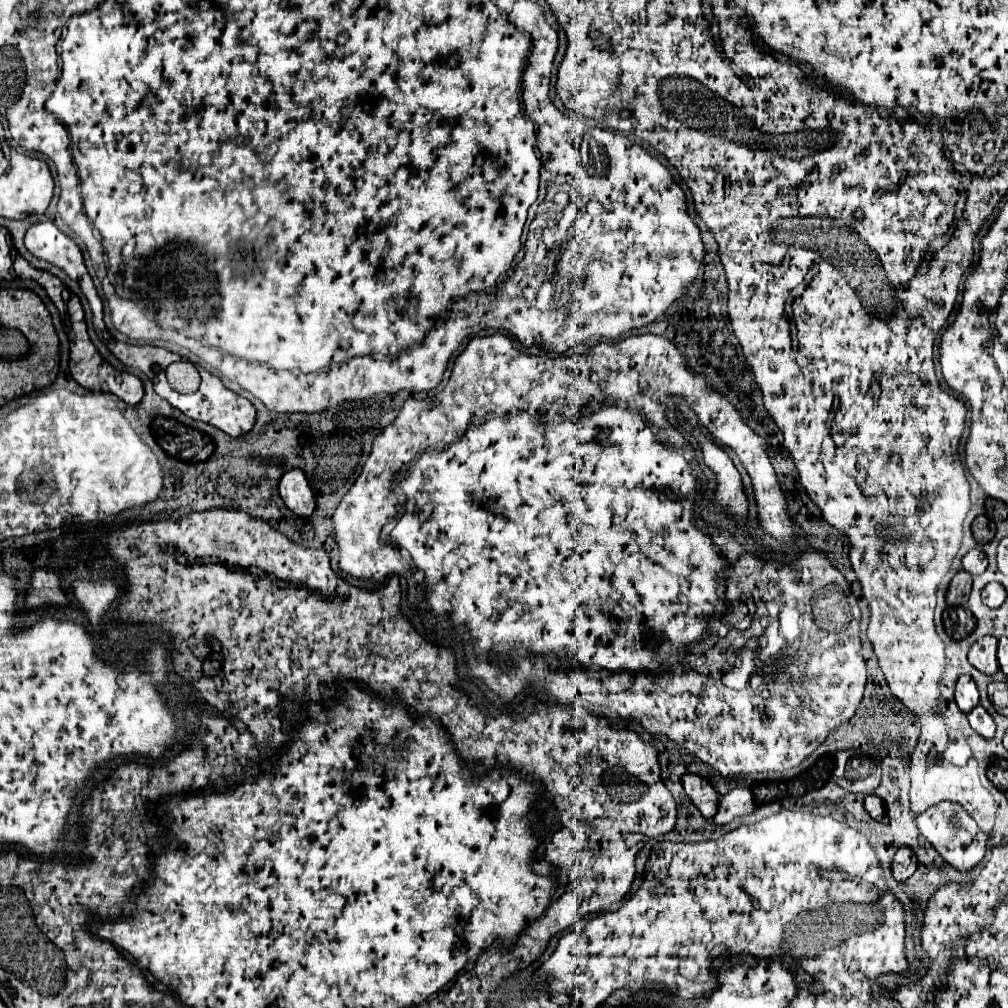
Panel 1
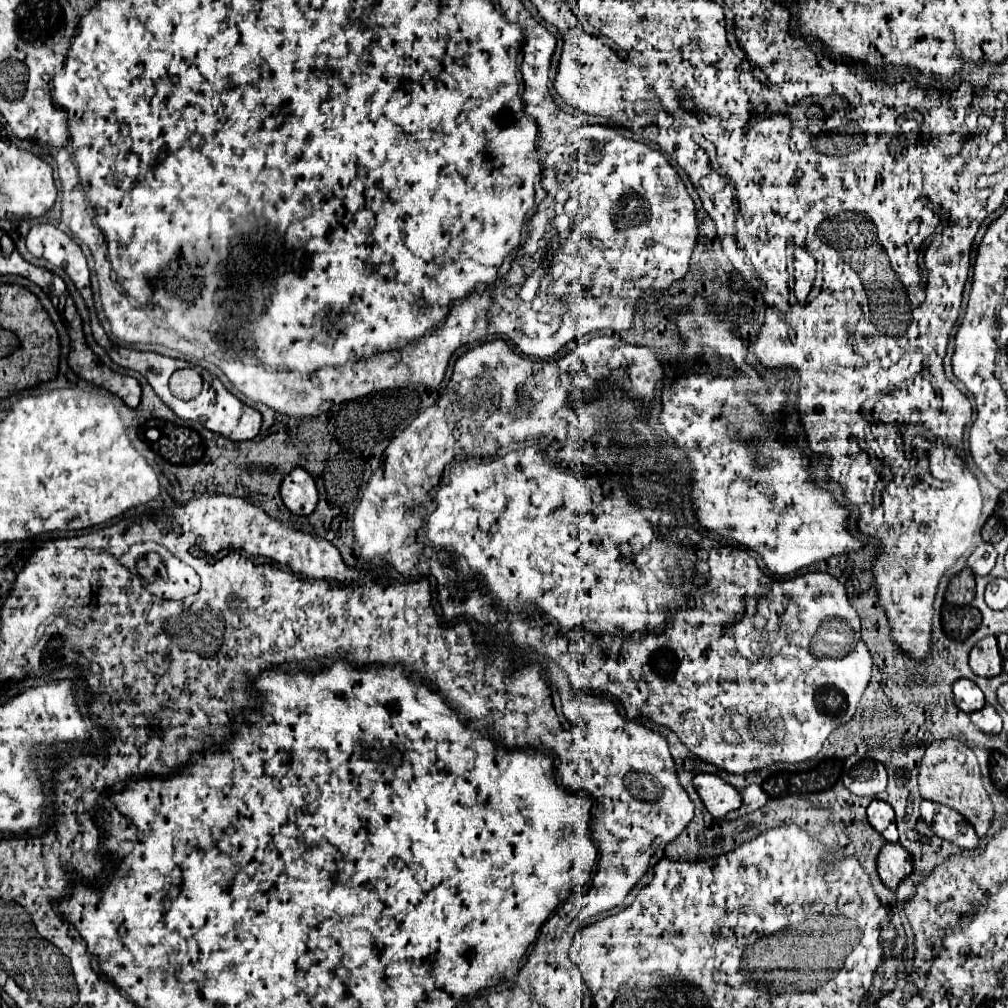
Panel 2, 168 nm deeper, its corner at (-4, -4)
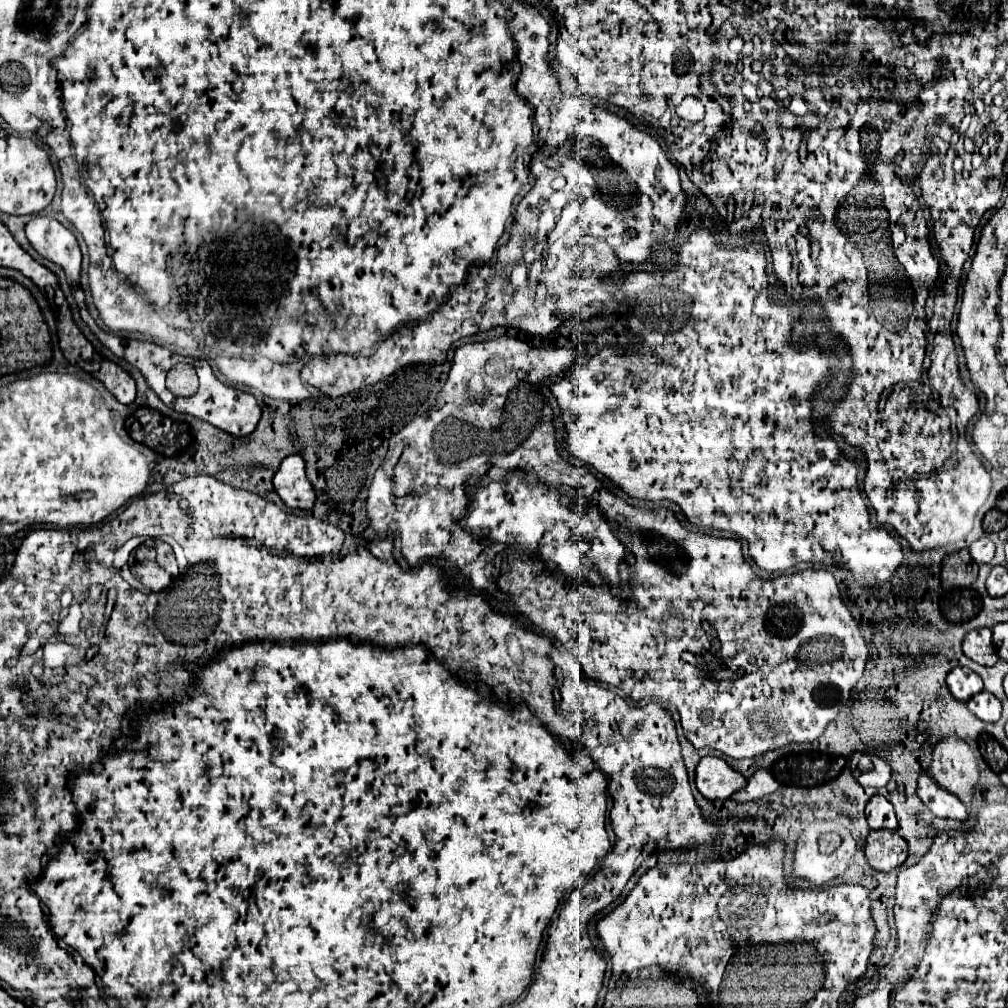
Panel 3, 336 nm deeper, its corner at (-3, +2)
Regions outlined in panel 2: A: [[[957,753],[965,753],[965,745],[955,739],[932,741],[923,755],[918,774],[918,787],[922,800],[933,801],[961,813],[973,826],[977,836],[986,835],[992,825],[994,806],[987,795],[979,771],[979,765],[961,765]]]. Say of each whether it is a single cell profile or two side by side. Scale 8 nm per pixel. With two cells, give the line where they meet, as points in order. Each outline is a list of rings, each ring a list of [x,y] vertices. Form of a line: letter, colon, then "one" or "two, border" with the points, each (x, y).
A: one

